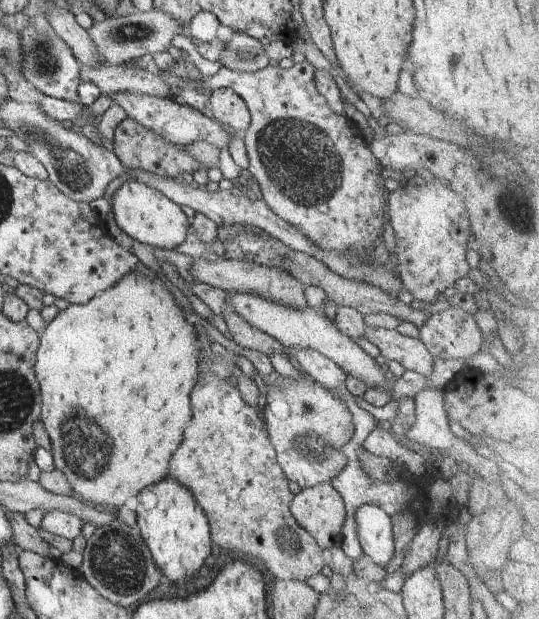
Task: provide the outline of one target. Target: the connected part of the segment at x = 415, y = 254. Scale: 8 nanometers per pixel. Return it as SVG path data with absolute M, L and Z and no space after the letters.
M434 179L422 186L407 185L405 187L391 188L389 196L388 215L394 229L396 241L395 253L399 263L403 286L410 291L415 299L424 299L426 303L435 303L436 298L446 287L455 285L455 281L468 276L470 269L466 261L471 223L468 220L468 211L461 195L450 189L445 181Z

